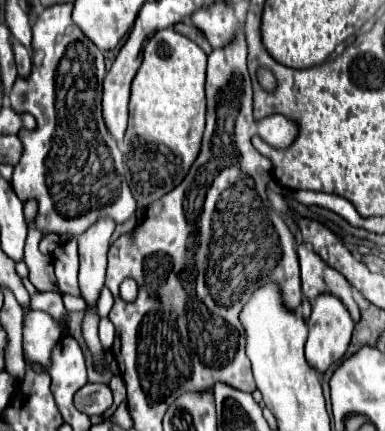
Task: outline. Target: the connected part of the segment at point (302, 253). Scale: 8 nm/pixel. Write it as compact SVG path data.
M304 243L298 245L298 257L300 257L300 269L302 269L302 295L310 303L322 293L336 295L346 305L354 323L358 323L360 309L352 297L352 285L340 273L328 267L308 245Z

